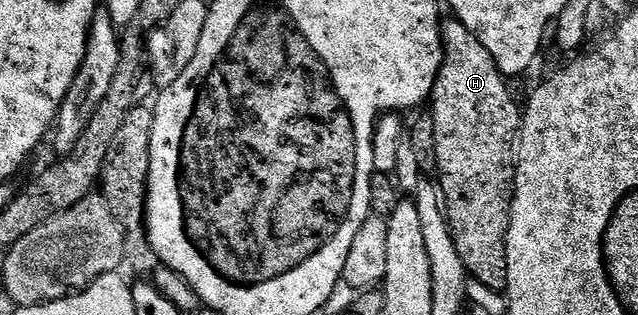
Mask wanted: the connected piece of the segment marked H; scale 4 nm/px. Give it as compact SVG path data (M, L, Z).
M455 19L445 20L440 27L440 38L444 44L444 58L432 88L430 112L434 119L435 142L437 144L436 173L438 178L440 177L438 188L442 194L442 204L448 218L448 230L452 232L452 238L458 251L458 259L462 259L464 270L468 273L469 278L478 283L483 283L485 287L490 287L490 291L504 293L508 288L508 256L506 255L508 224L512 218L512 195L516 192L516 169L512 166L512 137L516 137L516 109L512 109L512 101L508 101L508 93L504 93L506 88L504 74L494 63L490 51L486 51L486 47L482 47L482 43L478 43L478 35L474 35L474 31L470 31L470 27L466 27L462 22Z

